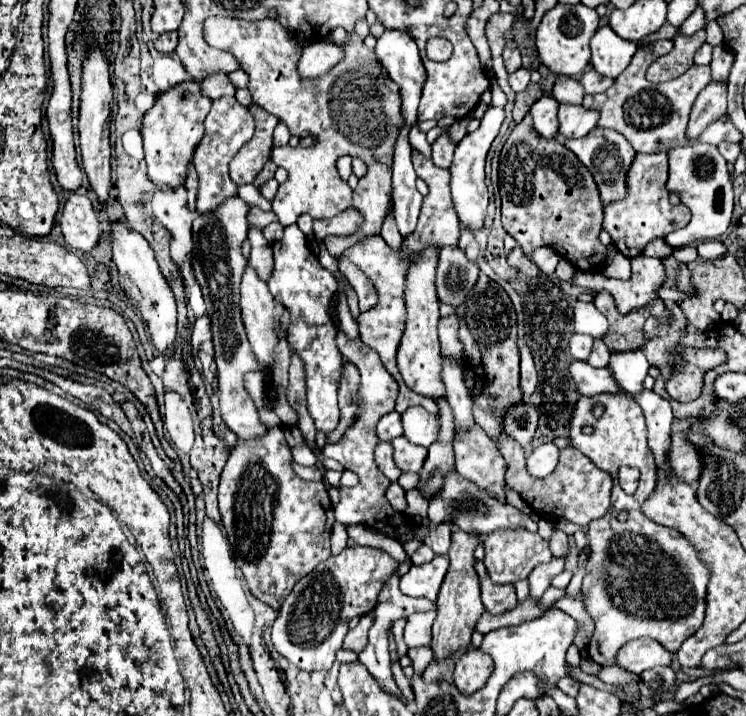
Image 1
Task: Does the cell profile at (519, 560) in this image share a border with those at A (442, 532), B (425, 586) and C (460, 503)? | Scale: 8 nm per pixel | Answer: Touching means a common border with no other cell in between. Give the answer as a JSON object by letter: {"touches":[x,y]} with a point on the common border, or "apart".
{"A":"apart","B":"apart","C":{"touches":[512,528]}}

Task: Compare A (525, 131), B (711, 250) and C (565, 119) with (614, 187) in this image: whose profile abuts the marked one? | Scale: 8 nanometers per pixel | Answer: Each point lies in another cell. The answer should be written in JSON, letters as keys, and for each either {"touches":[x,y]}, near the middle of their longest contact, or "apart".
{"A":{"touches":[587,168]},"B":"apart","C":{"touches":[579,137]}}

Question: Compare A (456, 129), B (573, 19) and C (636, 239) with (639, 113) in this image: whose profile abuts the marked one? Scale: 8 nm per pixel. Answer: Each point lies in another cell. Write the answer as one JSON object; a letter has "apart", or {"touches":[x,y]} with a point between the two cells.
{"A":"apart","B":"apart","C":{"touches":[653,152]}}

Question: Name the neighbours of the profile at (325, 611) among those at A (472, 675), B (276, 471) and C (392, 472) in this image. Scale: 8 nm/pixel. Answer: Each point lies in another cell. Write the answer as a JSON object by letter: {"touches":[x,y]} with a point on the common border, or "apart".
{"A":"apart","B":{"touches":[301,579]},"C":"apart"}

